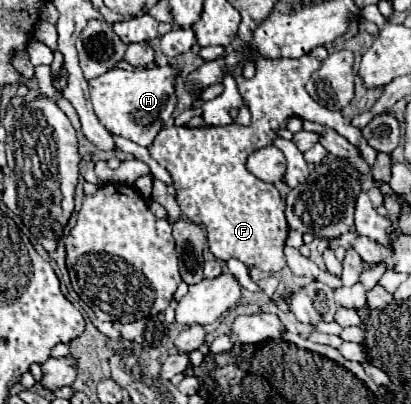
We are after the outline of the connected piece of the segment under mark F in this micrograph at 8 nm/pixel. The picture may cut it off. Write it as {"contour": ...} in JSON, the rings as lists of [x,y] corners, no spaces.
{"contour":[[[311,54],[281,60],[257,56],[255,66],[257,74],[253,78],[235,78],[239,94],[251,108],[251,126],[229,124],[223,128],[163,128],[155,138],[149,154],[173,176],[173,186],[177,190],[177,204],[181,212],[191,222],[207,230],[209,250],[215,258],[237,258],[247,268],[277,272],[285,266],[283,244],[289,230],[283,214],[285,204],[273,184],[261,182],[245,168],[247,156],[257,148],[269,146],[275,138],[273,130],[283,128],[285,120],[291,116],[307,118],[337,130],[351,144],[357,144],[361,148],[361,154],[371,168],[377,162],[377,150],[367,146],[357,128],[341,112],[333,112],[319,106],[307,94],[305,84],[309,76],[319,68],[317,58],[313,58]]]}

